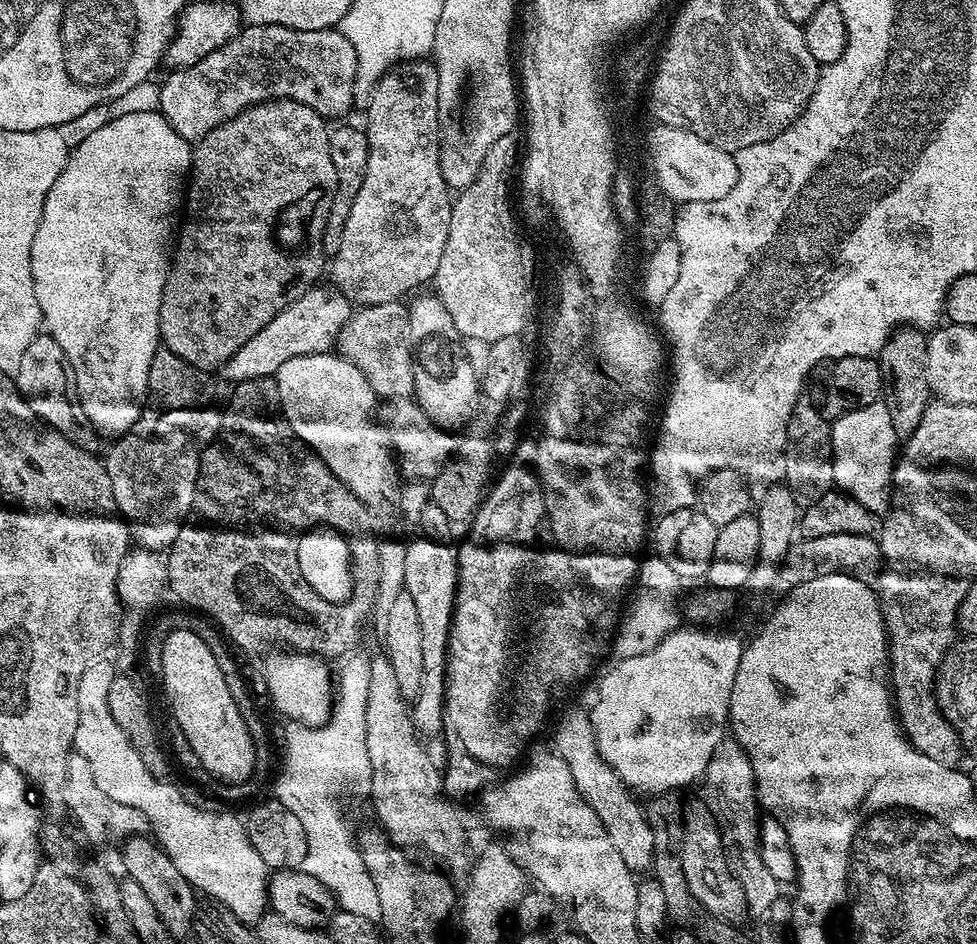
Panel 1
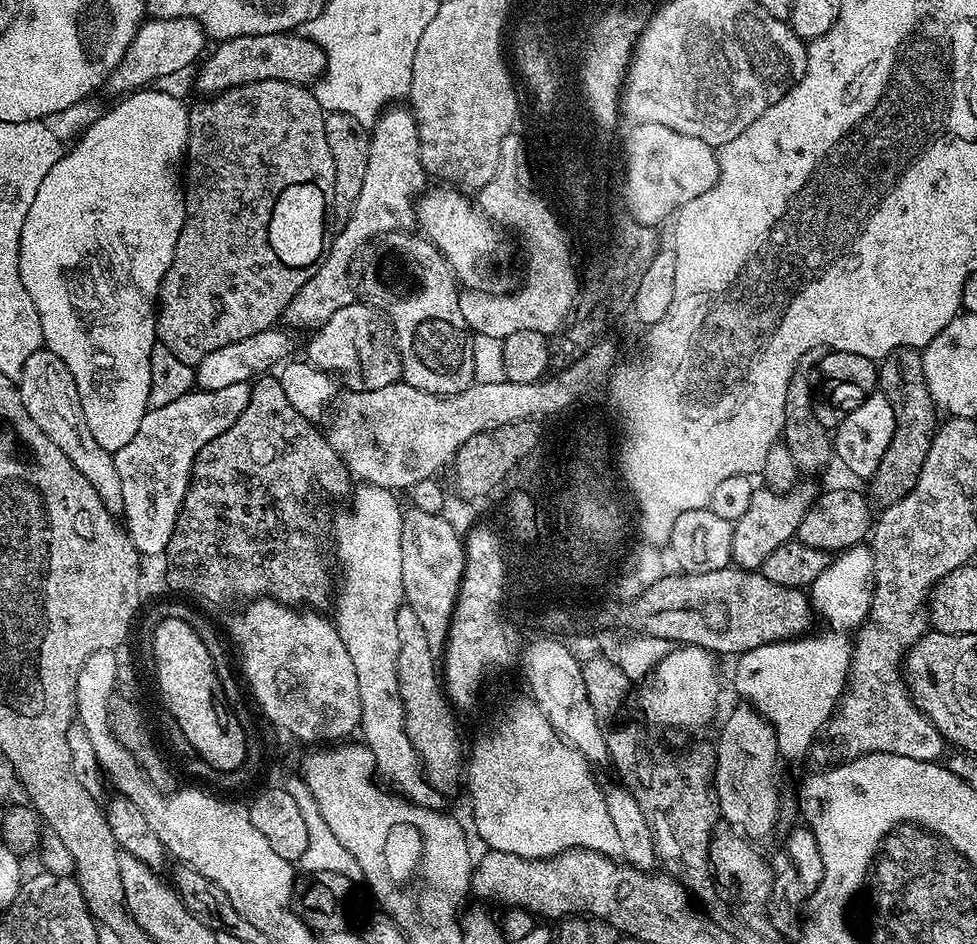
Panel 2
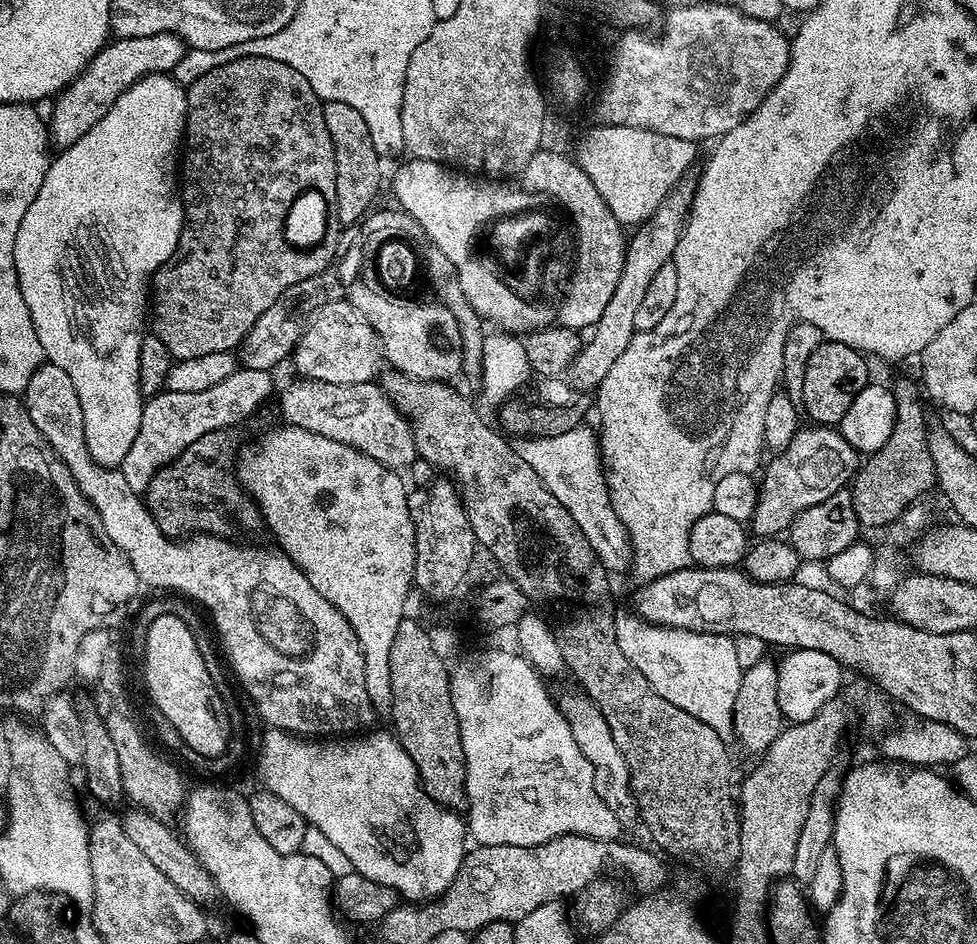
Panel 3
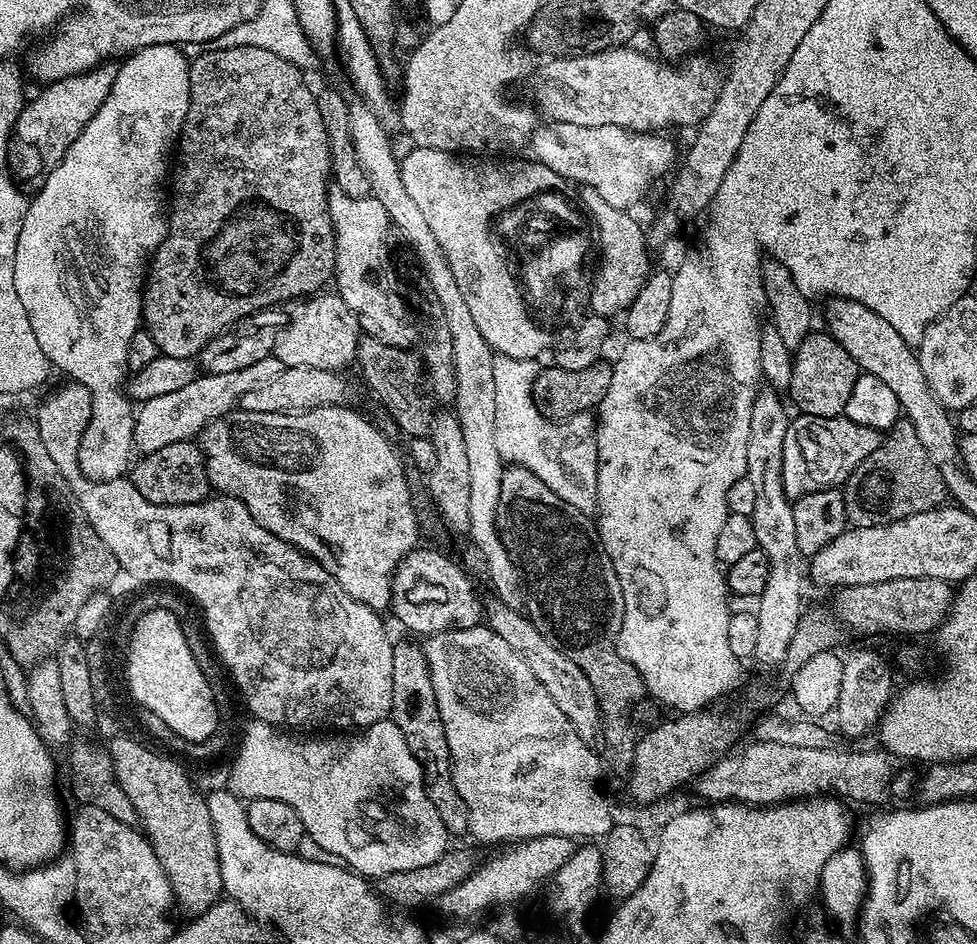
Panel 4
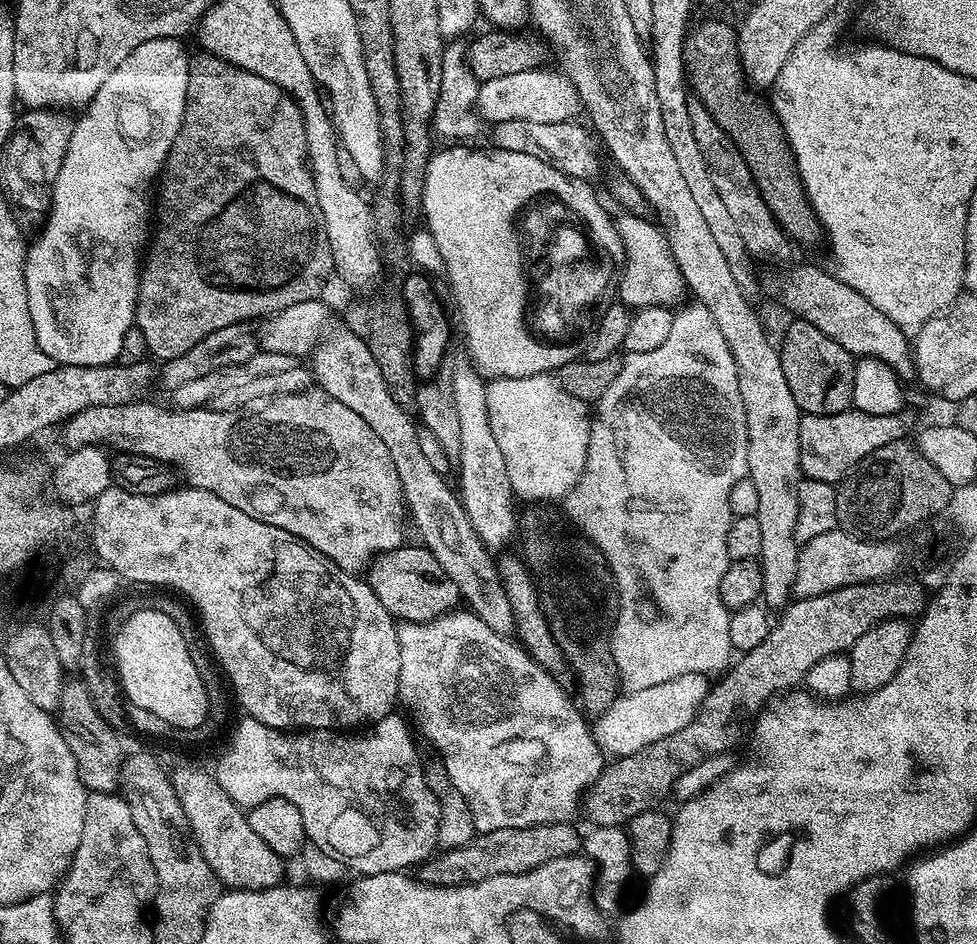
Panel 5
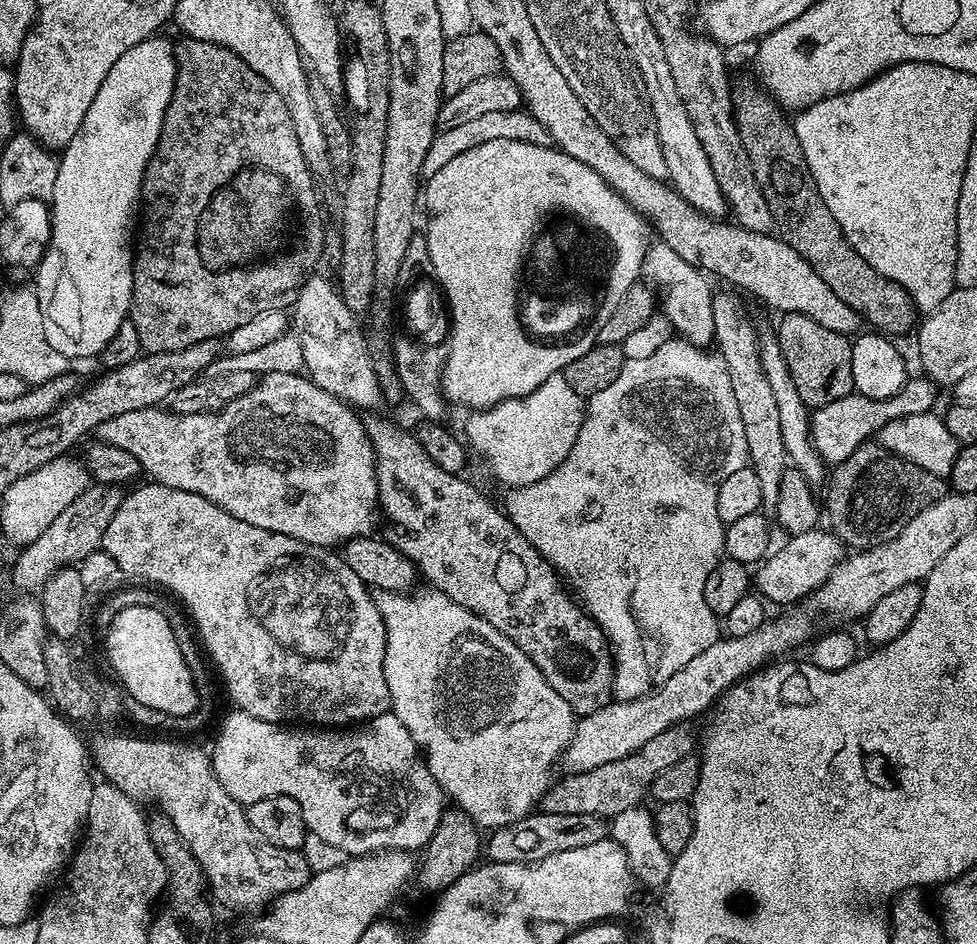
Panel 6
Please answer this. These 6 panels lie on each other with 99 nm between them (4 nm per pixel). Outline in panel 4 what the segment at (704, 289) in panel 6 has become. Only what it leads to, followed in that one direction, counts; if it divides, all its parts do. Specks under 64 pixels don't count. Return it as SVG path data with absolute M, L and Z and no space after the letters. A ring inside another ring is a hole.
M581 187L578 199L587 215L594 223L594 230L598 239L598 250L602 252L600 266L596 272L596 281L591 281L590 296L592 292L591 311L598 316L615 317L614 314L623 313L634 302L638 290L648 281L650 267L648 268L649 240L645 229L640 229L638 221L632 217L633 213L626 208L610 206L598 194L598 190Z

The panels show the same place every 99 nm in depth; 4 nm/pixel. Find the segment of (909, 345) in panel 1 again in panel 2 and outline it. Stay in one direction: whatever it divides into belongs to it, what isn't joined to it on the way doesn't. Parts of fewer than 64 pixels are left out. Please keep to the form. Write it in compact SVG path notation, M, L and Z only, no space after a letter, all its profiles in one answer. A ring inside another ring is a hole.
M899 348L879 361L878 388L890 402L890 406L894 406L896 425L894 438L890 438L890 446L886 446L882 462L878 462L878 470L870 477L871 499L876 499L880 506L887 506L897 504L920 477L926 454L930 454L930 446L936 436L938 409L926 386L923 355L915 348Z

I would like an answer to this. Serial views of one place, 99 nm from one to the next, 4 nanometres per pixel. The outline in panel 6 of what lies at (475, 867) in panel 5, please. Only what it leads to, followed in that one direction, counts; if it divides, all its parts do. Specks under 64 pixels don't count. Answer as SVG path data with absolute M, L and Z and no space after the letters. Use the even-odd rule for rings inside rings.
M533 810L518 822L495 829L486 840L486 856L493 864L536 864L550 854L566 850L582 850L582 846L594 846L594 842L609 839L610 824L605 817L594 814L554 814Z

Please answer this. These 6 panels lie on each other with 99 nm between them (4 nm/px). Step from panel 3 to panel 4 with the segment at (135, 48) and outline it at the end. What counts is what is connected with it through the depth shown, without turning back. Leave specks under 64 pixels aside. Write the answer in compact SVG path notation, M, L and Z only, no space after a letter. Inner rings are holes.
M112 62L99 64L89 72L77 76L53 80L45 83L36 97L25 103L20 111L16 124L12 127L12 136L8 139L8 169L21 185L39 185L45 176L62 162L66 150L86 130L86 122L98 114L102 102L114 86L117 65Z

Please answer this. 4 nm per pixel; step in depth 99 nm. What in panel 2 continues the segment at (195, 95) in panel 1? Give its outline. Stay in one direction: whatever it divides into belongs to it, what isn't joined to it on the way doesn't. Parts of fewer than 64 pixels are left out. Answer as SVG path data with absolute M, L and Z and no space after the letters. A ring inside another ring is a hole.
M279 32L239 36L221 40L215 47L212 57L210 52L199 65L200 73L196 76L196 88L200 92L208 92L204 94L219 94L227 88L239 84L256 84L259 80L285 80L308 86L319 81L324 71L324 52L302 34Z

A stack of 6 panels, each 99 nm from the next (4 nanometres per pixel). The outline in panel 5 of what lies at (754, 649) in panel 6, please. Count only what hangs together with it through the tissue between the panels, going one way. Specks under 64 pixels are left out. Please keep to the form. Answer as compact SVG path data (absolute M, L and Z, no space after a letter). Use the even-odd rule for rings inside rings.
M703 672L682 674L646 690L625 691L611 701L612 704L594 720L594 739L601 752L612 758L629 756L670 734L678 734L686 722L696 717L696 711L708 697L710 680Z

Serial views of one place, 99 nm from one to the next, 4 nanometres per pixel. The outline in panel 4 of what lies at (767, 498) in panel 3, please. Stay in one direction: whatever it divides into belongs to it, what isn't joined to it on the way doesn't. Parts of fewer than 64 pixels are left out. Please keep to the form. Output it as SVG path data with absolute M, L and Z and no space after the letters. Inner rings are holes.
M796 414L791 417L786 430L786 442L783 446L782 456L782 482L789 498L805 496L808 492L817 492L823 488L834 488L843 485L858 465L874 450L878 450L881 433L870 426L858 426L858 422L850 422L847 416L806 416Z

